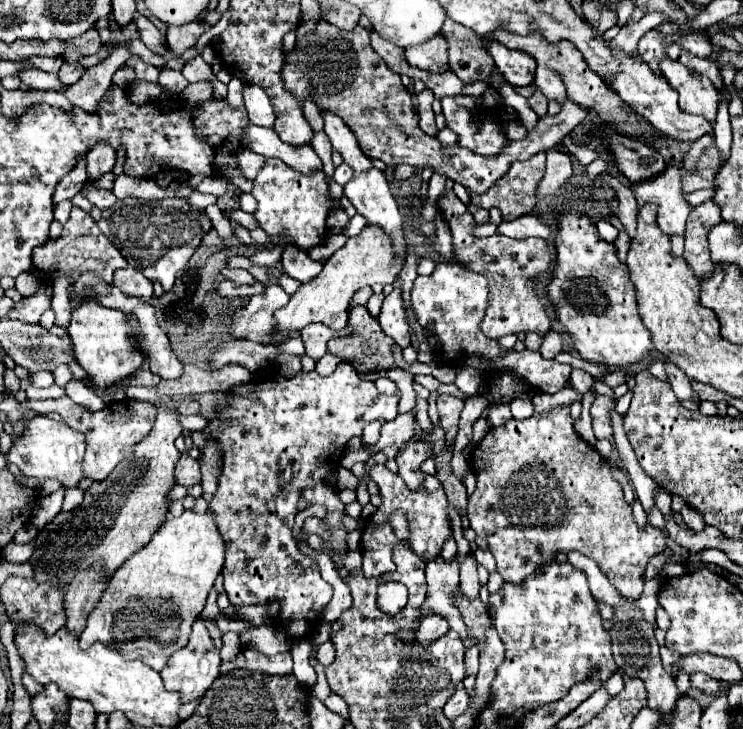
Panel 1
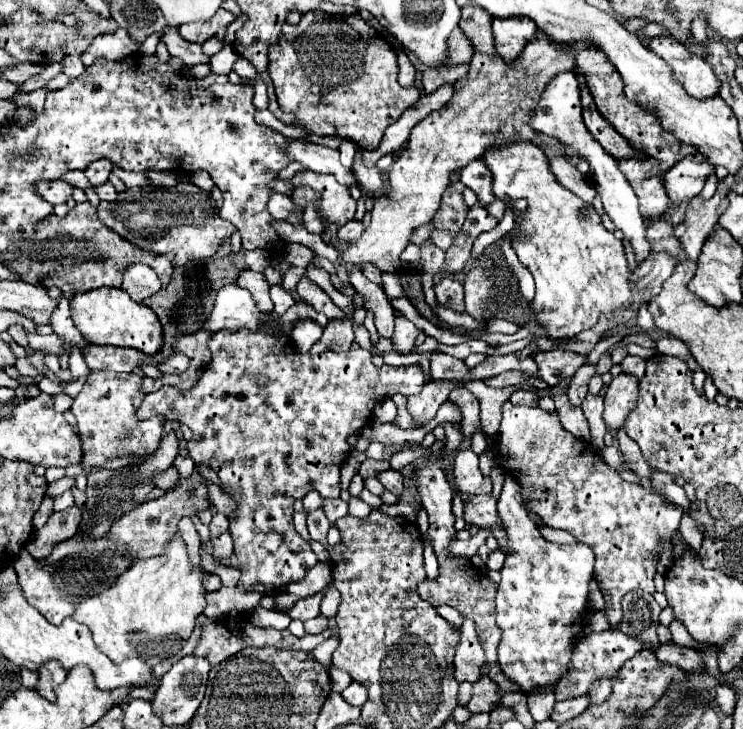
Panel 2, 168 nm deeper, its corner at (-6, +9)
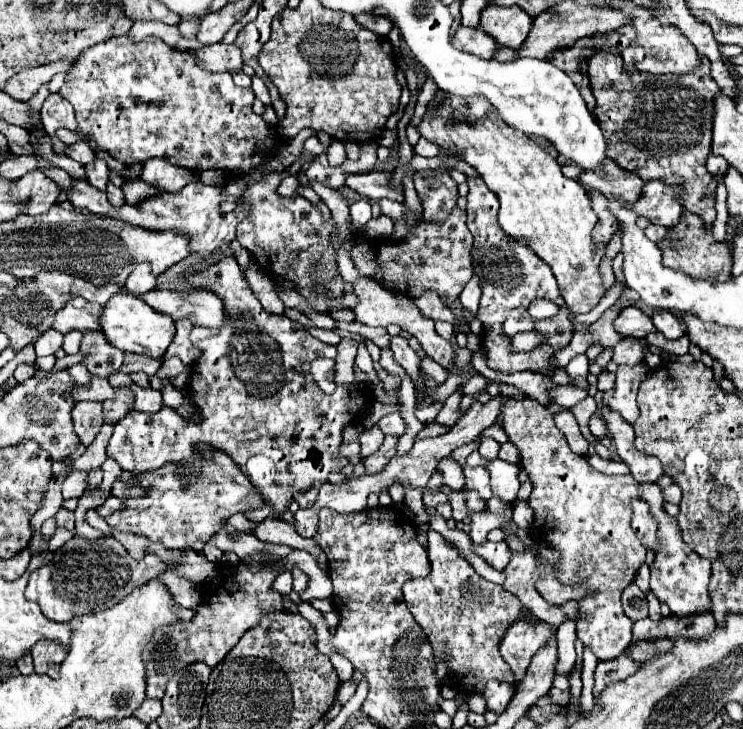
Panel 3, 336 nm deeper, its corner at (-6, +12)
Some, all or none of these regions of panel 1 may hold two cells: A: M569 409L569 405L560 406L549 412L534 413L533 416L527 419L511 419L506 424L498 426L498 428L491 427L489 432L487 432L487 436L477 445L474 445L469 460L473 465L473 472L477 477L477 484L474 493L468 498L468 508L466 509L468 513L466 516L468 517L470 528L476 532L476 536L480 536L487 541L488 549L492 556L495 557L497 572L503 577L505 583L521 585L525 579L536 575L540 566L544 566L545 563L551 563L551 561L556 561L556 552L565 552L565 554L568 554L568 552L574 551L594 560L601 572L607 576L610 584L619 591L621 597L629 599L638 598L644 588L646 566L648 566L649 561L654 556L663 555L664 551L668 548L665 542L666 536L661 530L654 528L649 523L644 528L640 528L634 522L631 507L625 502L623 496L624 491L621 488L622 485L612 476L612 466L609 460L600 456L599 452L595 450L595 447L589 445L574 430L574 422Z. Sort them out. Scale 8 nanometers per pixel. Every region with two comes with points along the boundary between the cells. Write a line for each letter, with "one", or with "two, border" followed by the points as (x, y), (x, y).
A: one

